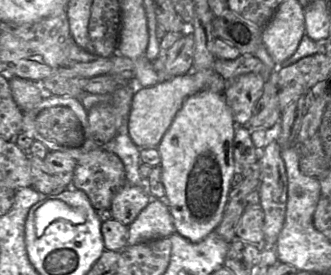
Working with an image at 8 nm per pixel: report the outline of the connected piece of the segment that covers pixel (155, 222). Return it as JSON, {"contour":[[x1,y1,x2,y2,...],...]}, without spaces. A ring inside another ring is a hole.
{"contour":[[154,197,128,225,128,245,169,237,175,232,168,199]]}

